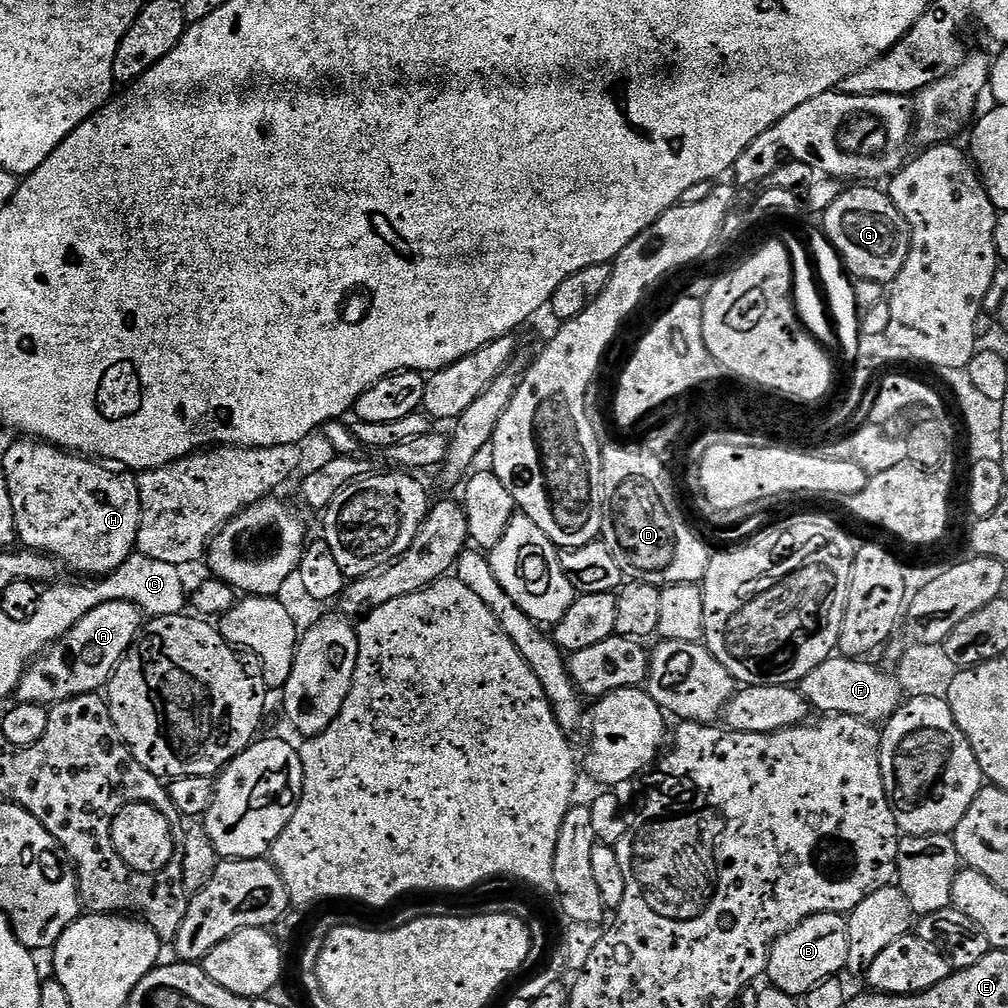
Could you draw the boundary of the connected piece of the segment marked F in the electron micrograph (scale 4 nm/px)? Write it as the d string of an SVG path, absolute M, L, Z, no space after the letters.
M843 654L833 655L831 660L814 666L806 678L802 678L798 690L820 714L853 716L869 722L886 722L900 708L906 693L895 675L883 672L860 658L849 658Z

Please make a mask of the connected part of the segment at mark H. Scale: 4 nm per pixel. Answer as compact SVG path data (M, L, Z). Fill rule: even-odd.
M28 438L17 441L17 444L9 446L5 454L2 471L10 486L10 502L14 502L19 543L25 549L51 556L63 567L65 564L84 576L103 578L117 572L136 552L140 529L140 486L137 477L124 470L113 470L107 463L75 452L65 452L53 444Z

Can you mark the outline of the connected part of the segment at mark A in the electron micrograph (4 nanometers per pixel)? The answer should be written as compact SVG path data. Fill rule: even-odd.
M125 600L96 606L71 632L32 661L16 688L15 699L21 704L51 706L87 692L99 693L136 643L145 623L146 617L140 608Z

